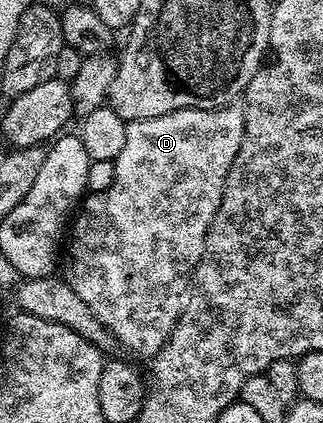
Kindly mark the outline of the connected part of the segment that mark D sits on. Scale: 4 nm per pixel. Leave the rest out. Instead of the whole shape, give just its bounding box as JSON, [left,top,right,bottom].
[65,103,243,358]

